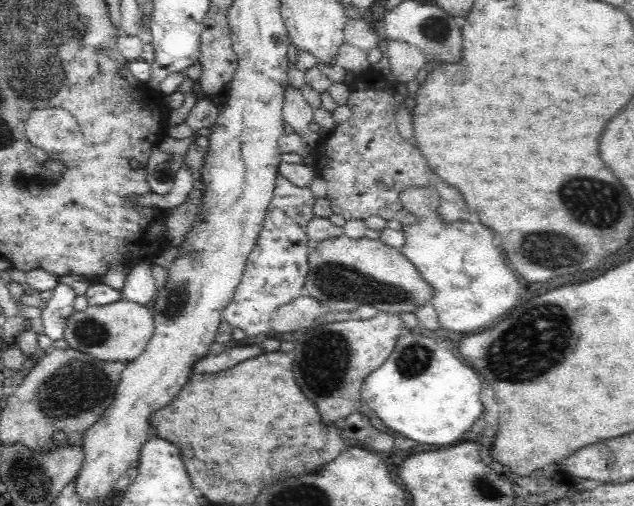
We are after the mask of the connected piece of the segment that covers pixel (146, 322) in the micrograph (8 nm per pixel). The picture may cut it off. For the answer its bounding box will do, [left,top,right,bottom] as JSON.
[64,299,154,362]

